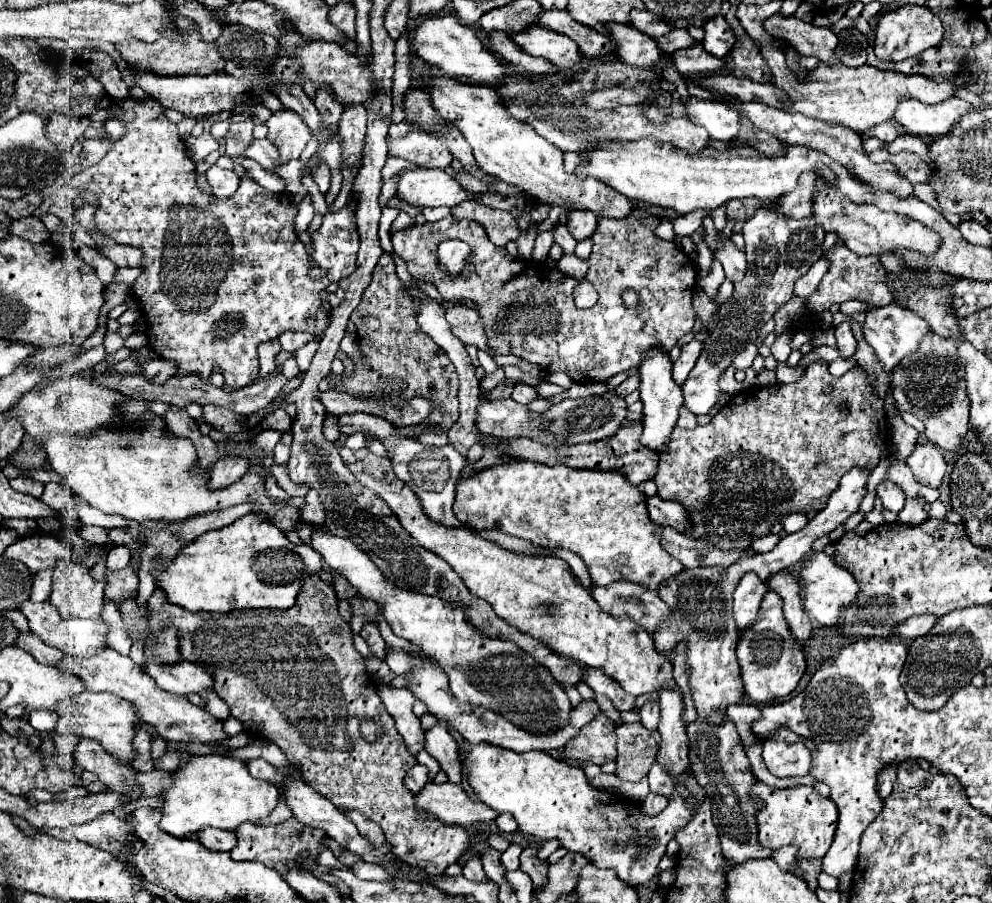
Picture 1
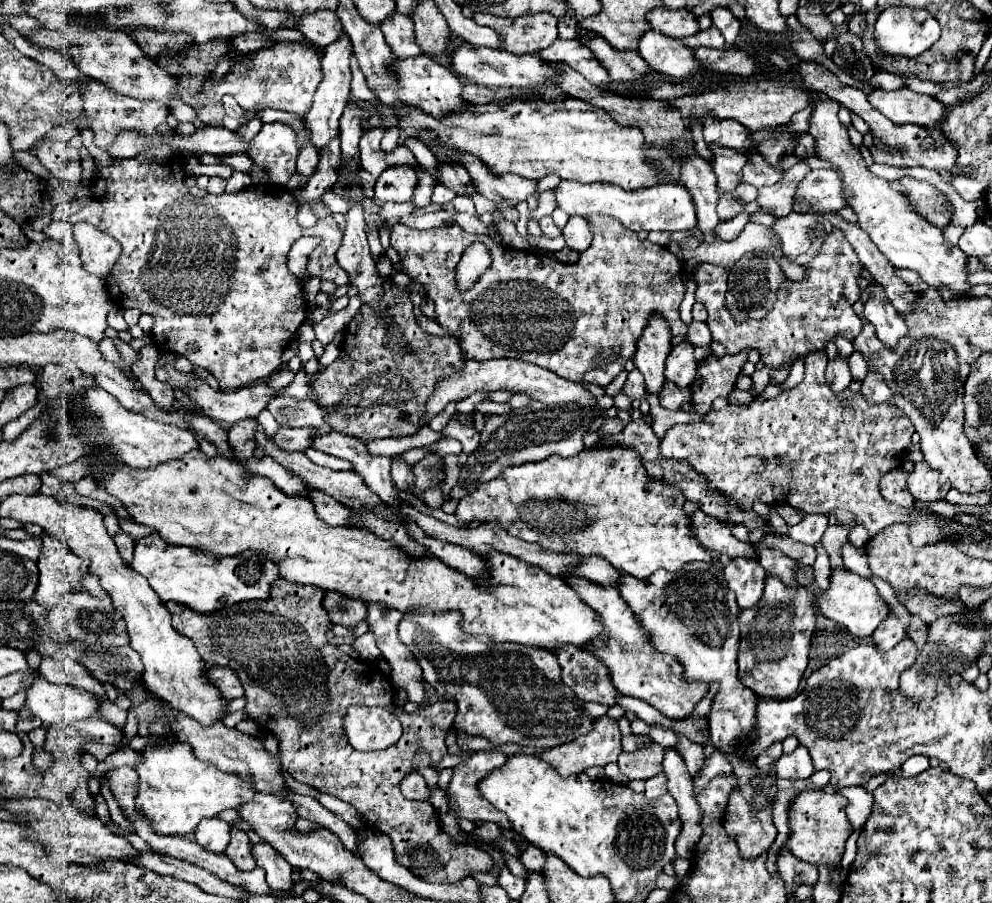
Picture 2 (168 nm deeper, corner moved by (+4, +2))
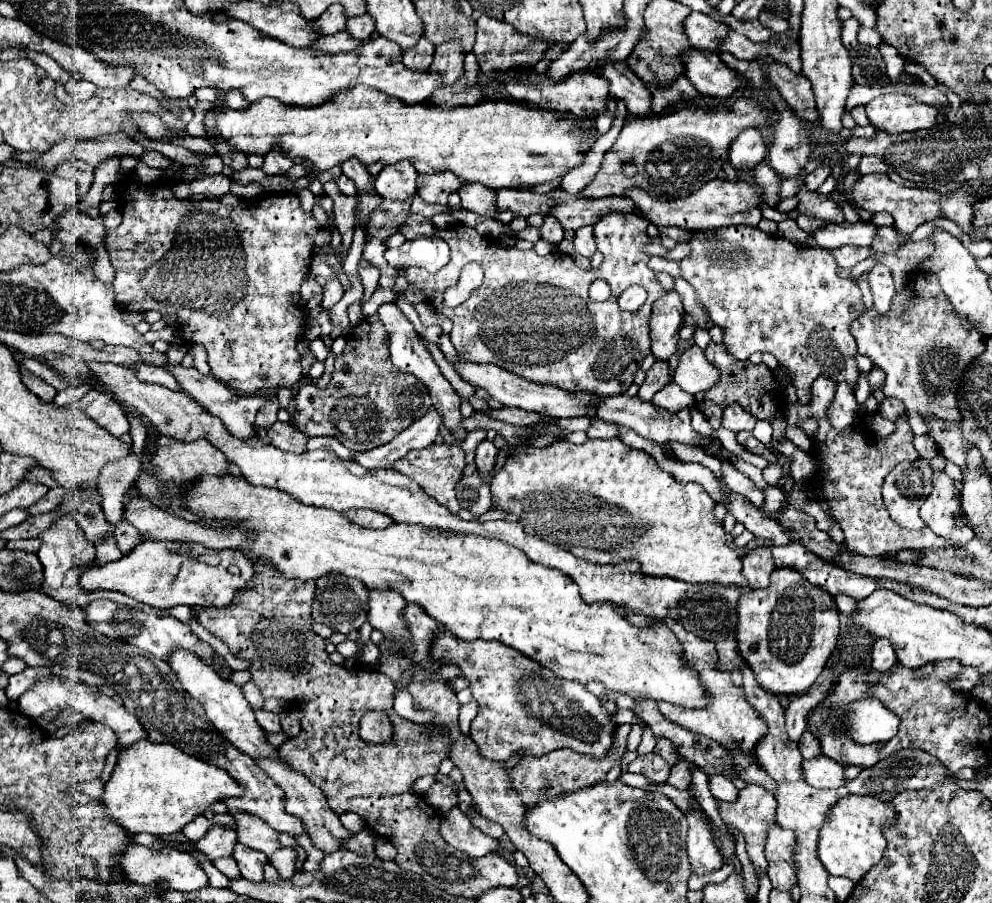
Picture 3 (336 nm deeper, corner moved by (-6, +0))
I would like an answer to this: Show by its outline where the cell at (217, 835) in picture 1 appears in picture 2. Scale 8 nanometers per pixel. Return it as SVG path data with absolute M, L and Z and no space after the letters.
M218 817L206 819L198 823L198 829L194 831L194 839L208 851L222 853L226 845L230 843L230 825Z

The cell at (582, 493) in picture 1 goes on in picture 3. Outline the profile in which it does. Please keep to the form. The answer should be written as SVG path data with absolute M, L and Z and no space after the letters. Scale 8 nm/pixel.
M588 439L584 445L570 441L552 447L512 449L510 461L492 479L492 509L512 511L522 517L520 523L528 535L570 549L576 557L594 563L620 563L624 559L638 561L644 575L672 577L688 583L718 583L748 587L742 575L738 553L728 547L722 523L714 517L714 499L698 483L680 483L668 475L652 459L652 455L630 449L620 439Z

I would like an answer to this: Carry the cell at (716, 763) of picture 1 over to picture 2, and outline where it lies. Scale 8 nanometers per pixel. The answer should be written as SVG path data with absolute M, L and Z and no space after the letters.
M738 789L730 793L722 825L728 835L736 839L744 859L758 859L764 855L778 835L772 823L772 809L766 807L764 811L752 811Z

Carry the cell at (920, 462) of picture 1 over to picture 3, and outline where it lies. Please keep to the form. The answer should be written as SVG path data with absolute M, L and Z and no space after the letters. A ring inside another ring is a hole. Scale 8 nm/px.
M934 471L932 493L920 507L920 517L932 531L956 543L956 547L964 547L974 537L972 527L968 527L968 521L964 519L954 481L944 471ZM958 517L962 517L964 521ZM962 523L964 529L960 529Z

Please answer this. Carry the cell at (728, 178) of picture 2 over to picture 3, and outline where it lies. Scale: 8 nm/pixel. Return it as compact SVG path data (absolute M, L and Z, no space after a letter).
M764 161L764 163L758 163L752 171L748 171L748 177L756 183L756 187L760 187L764 191L764 199L770 207L776 207L776 203L780 201L780 177L778 173Z

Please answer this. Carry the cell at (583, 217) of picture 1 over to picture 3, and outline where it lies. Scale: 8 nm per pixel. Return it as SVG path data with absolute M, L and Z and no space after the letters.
M580 227L580 229L576 229L574 247L576 247L576 253L580 253L580 255L584 255L584 257L592 257L592 255L596 253L592 227Z

